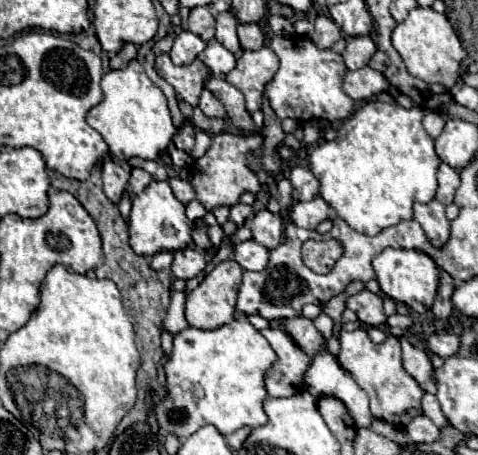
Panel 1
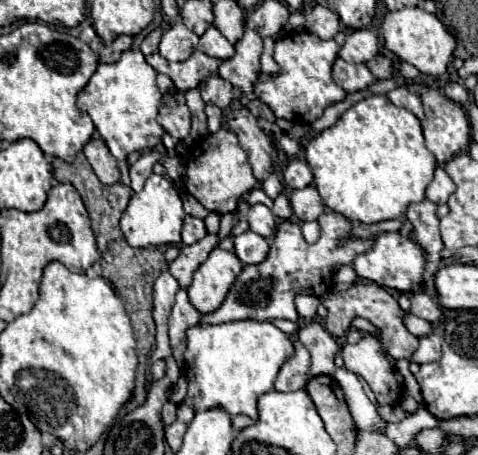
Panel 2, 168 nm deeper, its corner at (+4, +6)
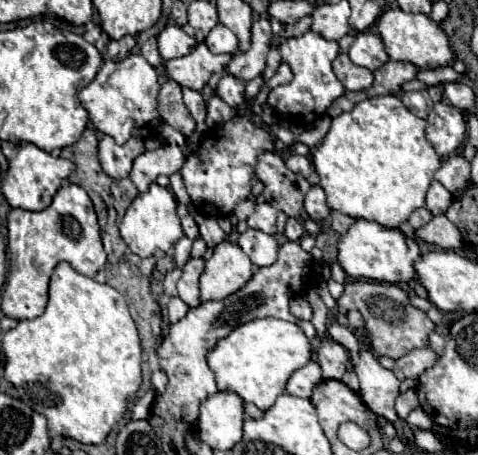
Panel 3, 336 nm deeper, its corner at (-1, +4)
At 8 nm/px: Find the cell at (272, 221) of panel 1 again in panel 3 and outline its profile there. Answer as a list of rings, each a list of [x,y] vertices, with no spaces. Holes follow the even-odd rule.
[[[257,203],[253,215],[247,219],[247,225],[253,227],[253,229],[259,229],[259,231],[265,231],[269,235],[275,235],[277,233],[277,209],[269,203]]]

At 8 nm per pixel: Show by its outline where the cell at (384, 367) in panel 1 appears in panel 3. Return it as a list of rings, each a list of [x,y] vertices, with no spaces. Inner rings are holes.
[[[361,351],[355,373],[359,377],[359,393],[367,407],[385,421],[395,423],[399,419],[395,413],[395,399],[401,383],[393,371],[381,367],[371,351]]]

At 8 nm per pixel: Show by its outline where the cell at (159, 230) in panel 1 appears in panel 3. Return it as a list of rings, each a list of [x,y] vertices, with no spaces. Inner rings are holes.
[[[153,183],[147,193],[137,195],[125,213],[125,217],[119,225],[119,231],[121,231],[121,239],[127,243],[127,247],[139,257],[151,257],[157,251],[167,253],[183,237],[181,221],[177,219],[177,201],[171,195],[171,191]]]

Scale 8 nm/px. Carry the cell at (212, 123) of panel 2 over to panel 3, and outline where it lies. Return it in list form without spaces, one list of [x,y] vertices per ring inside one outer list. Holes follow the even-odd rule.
[[[213,95],[213,99],[207,105],[207,119],[205,119],[205,123],[209,127],[215,127],[215,125],[221,125],[221,123],[233,119],[233,115],[235,115],[235,109],[229,107],[221,97]]]

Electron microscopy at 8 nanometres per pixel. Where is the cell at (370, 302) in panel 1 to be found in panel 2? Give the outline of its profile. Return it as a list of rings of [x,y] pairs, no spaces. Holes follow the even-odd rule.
[[[356,283],[354,287],[350,287],[346,291],[332,289],[324,297],[330,297],[326,301],[326,307],[328,307],[326,329],[335,337],[346,335],[354,317],[363,317],[380,329],[380,333],[382,333],[380,341],[382,341],[382,345],[390,357],[410,359],[412,353],[418,349],[418,337],[408,333],[408,329],[402,323],[402,309],[398,307],[396,299],[384,287],[380,287],[376,283]]]

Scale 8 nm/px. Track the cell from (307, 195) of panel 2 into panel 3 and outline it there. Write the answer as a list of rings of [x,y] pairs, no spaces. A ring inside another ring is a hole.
[[[313,185],[311,191],[305,195],[305,215],[313,221],[323,221],[327,219],[331,213],[331,209],[327,207],[327,201],[325,201],[325,193],[319,185]]]

